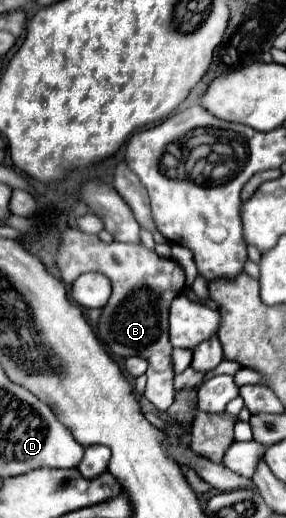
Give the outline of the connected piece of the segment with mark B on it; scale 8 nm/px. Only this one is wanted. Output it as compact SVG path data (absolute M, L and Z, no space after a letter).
M67 229L59 247L57 265L63 279L77 279L87 271L103 273L111 279L113 293L109 303L103 307L103 315L97 325L99 339L109 347L113 355L139 355L149 361L145 397L159 409L167 411L175 399L173 387L173 361L169 343L169 305L185 289L183 267L171 259L159 257L143 245L129 243L103 243L97 235Z

